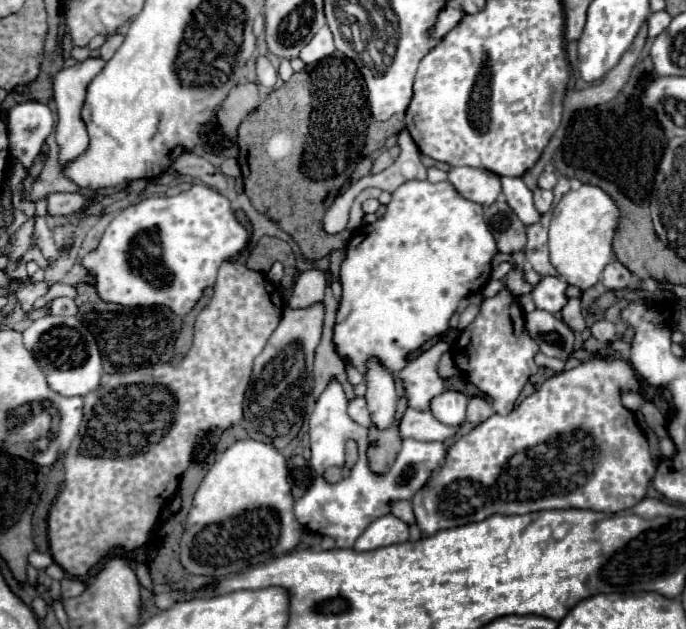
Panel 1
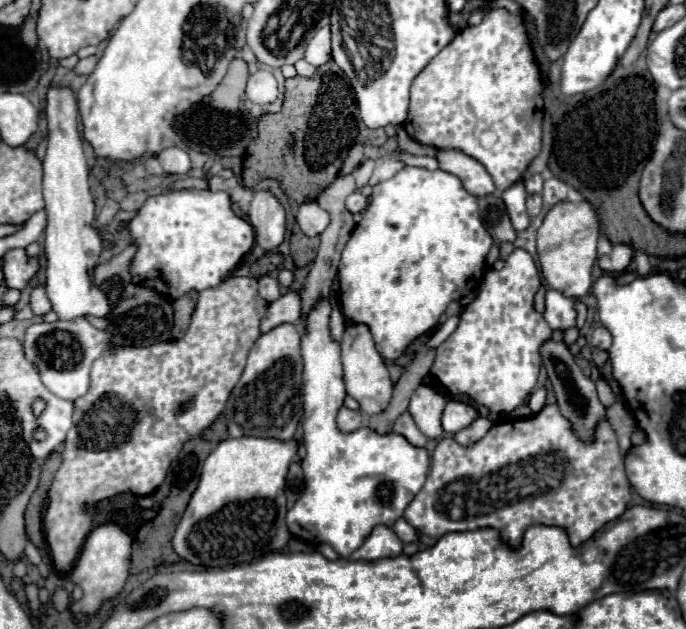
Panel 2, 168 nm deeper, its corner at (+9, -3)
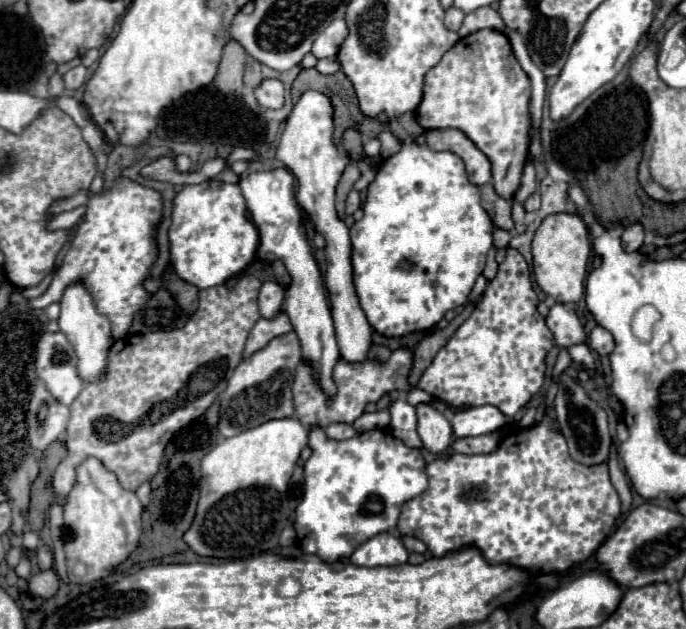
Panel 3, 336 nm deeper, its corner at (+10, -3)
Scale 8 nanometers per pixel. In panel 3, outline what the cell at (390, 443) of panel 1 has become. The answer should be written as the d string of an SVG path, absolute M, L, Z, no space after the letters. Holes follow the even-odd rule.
M467 304L467 306L463 308L463 312L459 312L459 314L453 318L453 322L449 322L447 328L435 330L435 332L431 332L429 336L425 336L425 338L419 342L419 346L417 346L417 350L415 350L415 358L413 358L413 368L411 368L411 372L409 372L409 386L411 386L411 388L417 386L421 374L423 374L425 368L431 364L431 360L435 358L435 354L439 352L439 348L453 336L453 332L463 324L463 320L473 312L473 308L475 308L475 304Z

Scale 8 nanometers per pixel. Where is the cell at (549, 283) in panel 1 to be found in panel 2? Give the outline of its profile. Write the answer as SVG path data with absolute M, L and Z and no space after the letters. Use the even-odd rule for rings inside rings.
M548 290L546 292L546 312L544 312L546 322L550 324L552 330L566 332L568 328L576 326L576 308L574 300L562 296L558 290Z

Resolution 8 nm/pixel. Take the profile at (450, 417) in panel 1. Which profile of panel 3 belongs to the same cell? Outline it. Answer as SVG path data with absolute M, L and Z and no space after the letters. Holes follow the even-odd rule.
M479 406L479 408L467 408L459 410L451 418L453 434L457 438L461 436L481 436L485 432L495 432L509 420L493 406Z

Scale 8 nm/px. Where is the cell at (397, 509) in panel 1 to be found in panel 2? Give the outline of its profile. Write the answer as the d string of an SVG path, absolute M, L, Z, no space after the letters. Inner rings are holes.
M400 518L394 526L394 532L398 534L398 538L406 544L406 542L418 542L418 532L404 520L404 518Z

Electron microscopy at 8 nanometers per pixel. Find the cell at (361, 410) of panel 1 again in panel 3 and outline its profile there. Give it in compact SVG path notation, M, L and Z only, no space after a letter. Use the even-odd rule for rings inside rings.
M333 422L327 426L327 436L335 438L335 440L347 440L353 438L357 434L357 430L353 428L353 424L343 424L343 422Z

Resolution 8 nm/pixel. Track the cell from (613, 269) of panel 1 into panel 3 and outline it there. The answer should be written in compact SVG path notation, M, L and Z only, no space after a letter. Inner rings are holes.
M641 224L627 226L625 232L621 234L621 244L623 244L623 250L625 250L625 252L635 252L635 250L639 250L641 244L643 244L643 226L641 226Z

